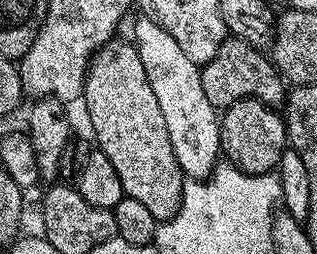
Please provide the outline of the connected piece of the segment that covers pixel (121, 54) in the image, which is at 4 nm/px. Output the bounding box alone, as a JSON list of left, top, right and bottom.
[83,39,187,222]

